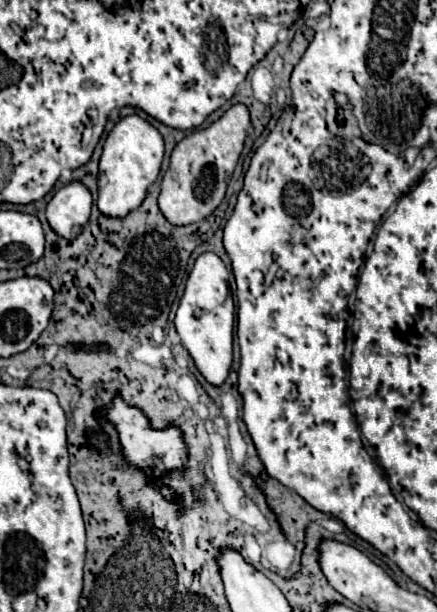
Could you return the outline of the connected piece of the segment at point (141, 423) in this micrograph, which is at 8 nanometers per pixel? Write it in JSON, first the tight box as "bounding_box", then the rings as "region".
{"bounding_box":[101,396,187,472],"region":[[[117,396],[113,400],[113,408],[107,408],[103,410],[101,414],[105,414],[117,428],[119,432],[119,440],[121,440],[121,446],[123,446],[123,456],[129,464],[145,470],[145,472],[151,472],[151,464],[155,460],[159,460],[167,472],[175,470],[175,468],[181,468],[187,460],[187,452],[185,452],[185,444],[183,444],[183,436],[181,436],[181,430],[179,428],[165,428],[165,430],[155,430],[149,420],[145,418],[145,414],[139,410],[139,408],[129,408],[121,396]]]}

